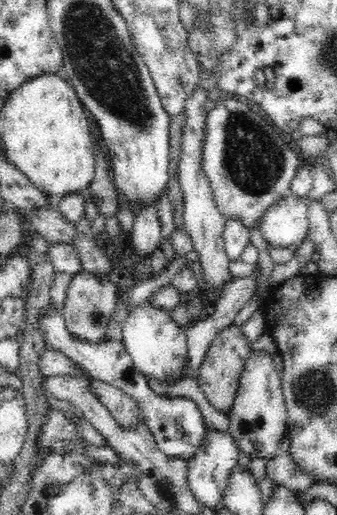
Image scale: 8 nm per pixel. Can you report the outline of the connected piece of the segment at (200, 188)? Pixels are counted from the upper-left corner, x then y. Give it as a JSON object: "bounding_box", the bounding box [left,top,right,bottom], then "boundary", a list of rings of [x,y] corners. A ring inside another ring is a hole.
{"bounding_box":[177,85,233,294],"boundary":[[[197,85],[191,94],[186,98],[184,106],[185,125],[183,126],[181,154],[179,154],[179,166],[177,166],[177,178],[183,191],[183,220],[184,227],[193,245],[193,250],[199,254],[200,265],[203,268],[203,281],[207,284],[206,289],[202,289],[202,294],[215,294],[225,283],[232,280],[233,276],[229,272],[230,258],[224,249],[222,237],[225,217],[215,204],[215,197],[211,190],[211,183],[207,180],[207,175],[203,173],[203,140],[205,138],[205,120],[208,112],[205,111],[203,104],[207,102],[209,91]]]}

